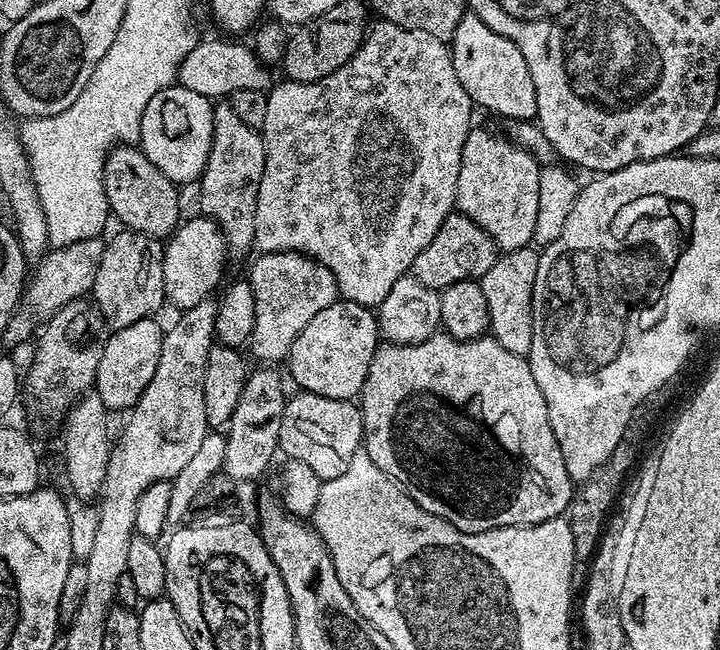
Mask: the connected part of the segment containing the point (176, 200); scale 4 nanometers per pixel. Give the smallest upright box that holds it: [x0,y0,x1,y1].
[105,146,181,238]

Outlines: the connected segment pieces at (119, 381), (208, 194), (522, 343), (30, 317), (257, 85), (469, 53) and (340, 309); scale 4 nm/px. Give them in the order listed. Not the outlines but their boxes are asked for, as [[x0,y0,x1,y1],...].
[[94,318,165,413],[198,103,269,257],[480,247,542,357],[2,238,105,348],[177,40,276,100],[450,14,538,120],[286,298,381,401]]

